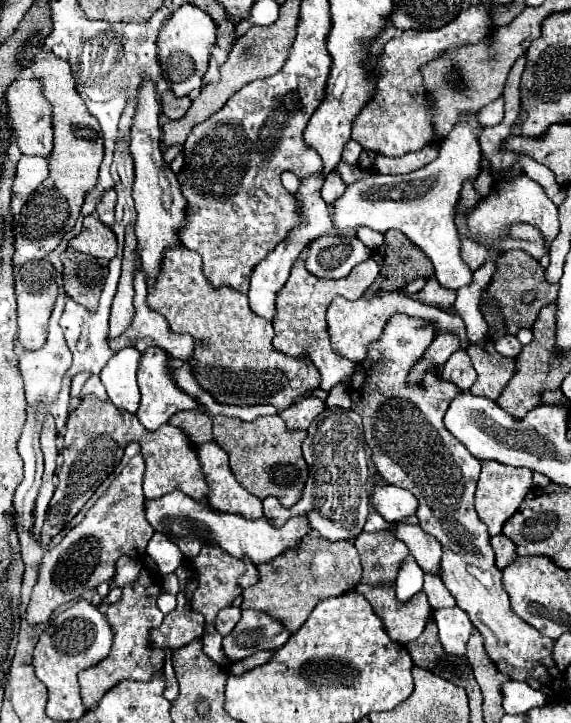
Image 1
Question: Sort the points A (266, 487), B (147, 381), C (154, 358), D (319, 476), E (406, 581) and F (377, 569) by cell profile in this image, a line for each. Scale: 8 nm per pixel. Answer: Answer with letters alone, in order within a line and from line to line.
A
B C
D
E
F

